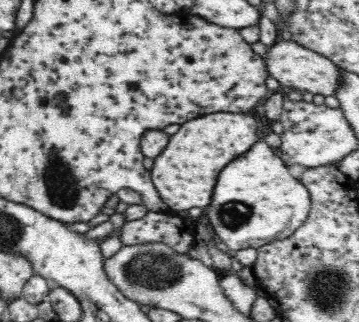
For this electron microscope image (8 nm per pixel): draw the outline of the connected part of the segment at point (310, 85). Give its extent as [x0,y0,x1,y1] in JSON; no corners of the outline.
[264,40,343,95]

